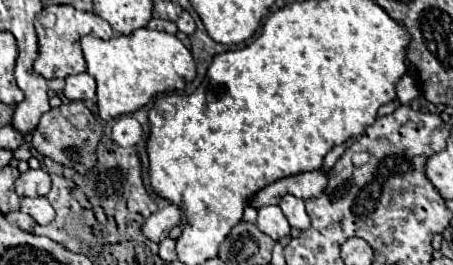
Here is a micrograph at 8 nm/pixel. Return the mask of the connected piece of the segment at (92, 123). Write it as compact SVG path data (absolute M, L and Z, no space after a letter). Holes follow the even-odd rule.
M71 101L57 109L47 111L41 117L37 129L33 131L33 147L41 155L55 159L61 165L69 165L79 175L85 175L95 167L97 161L95 149L101 139L101 133L103 133L103 125L91 115L91 111L87 111L87 125L83 125L83 101ZM83 167L87 167L87 171L83 171Z

